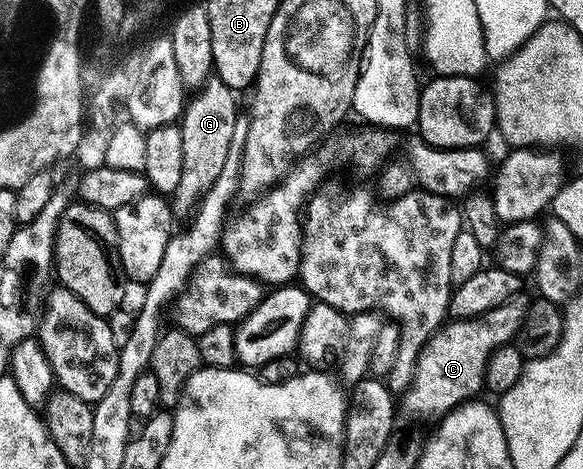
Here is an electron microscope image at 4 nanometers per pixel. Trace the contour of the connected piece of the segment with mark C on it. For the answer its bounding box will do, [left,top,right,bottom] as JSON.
[402,294,529,421]

